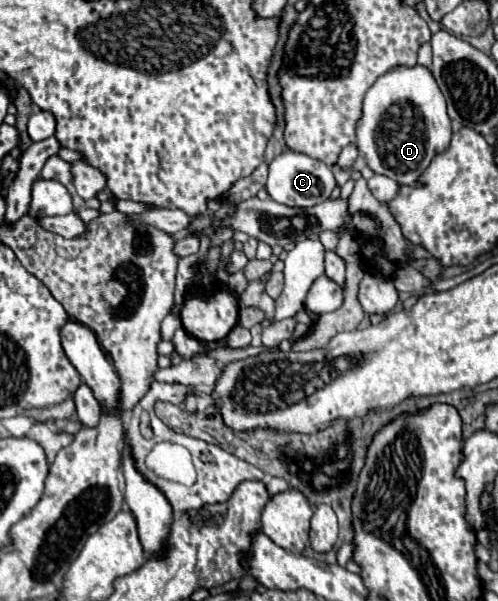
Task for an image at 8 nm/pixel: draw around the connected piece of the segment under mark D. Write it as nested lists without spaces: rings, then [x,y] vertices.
[[[398,65],[380,75],[364,97],[364,115],[356,133],[358,149],[374,173],[386,175],[396,183],[416,183],[420,171],[428,167],[436,151],[448,147],[452,135],[446,99],[432,71],[424,65]]]

